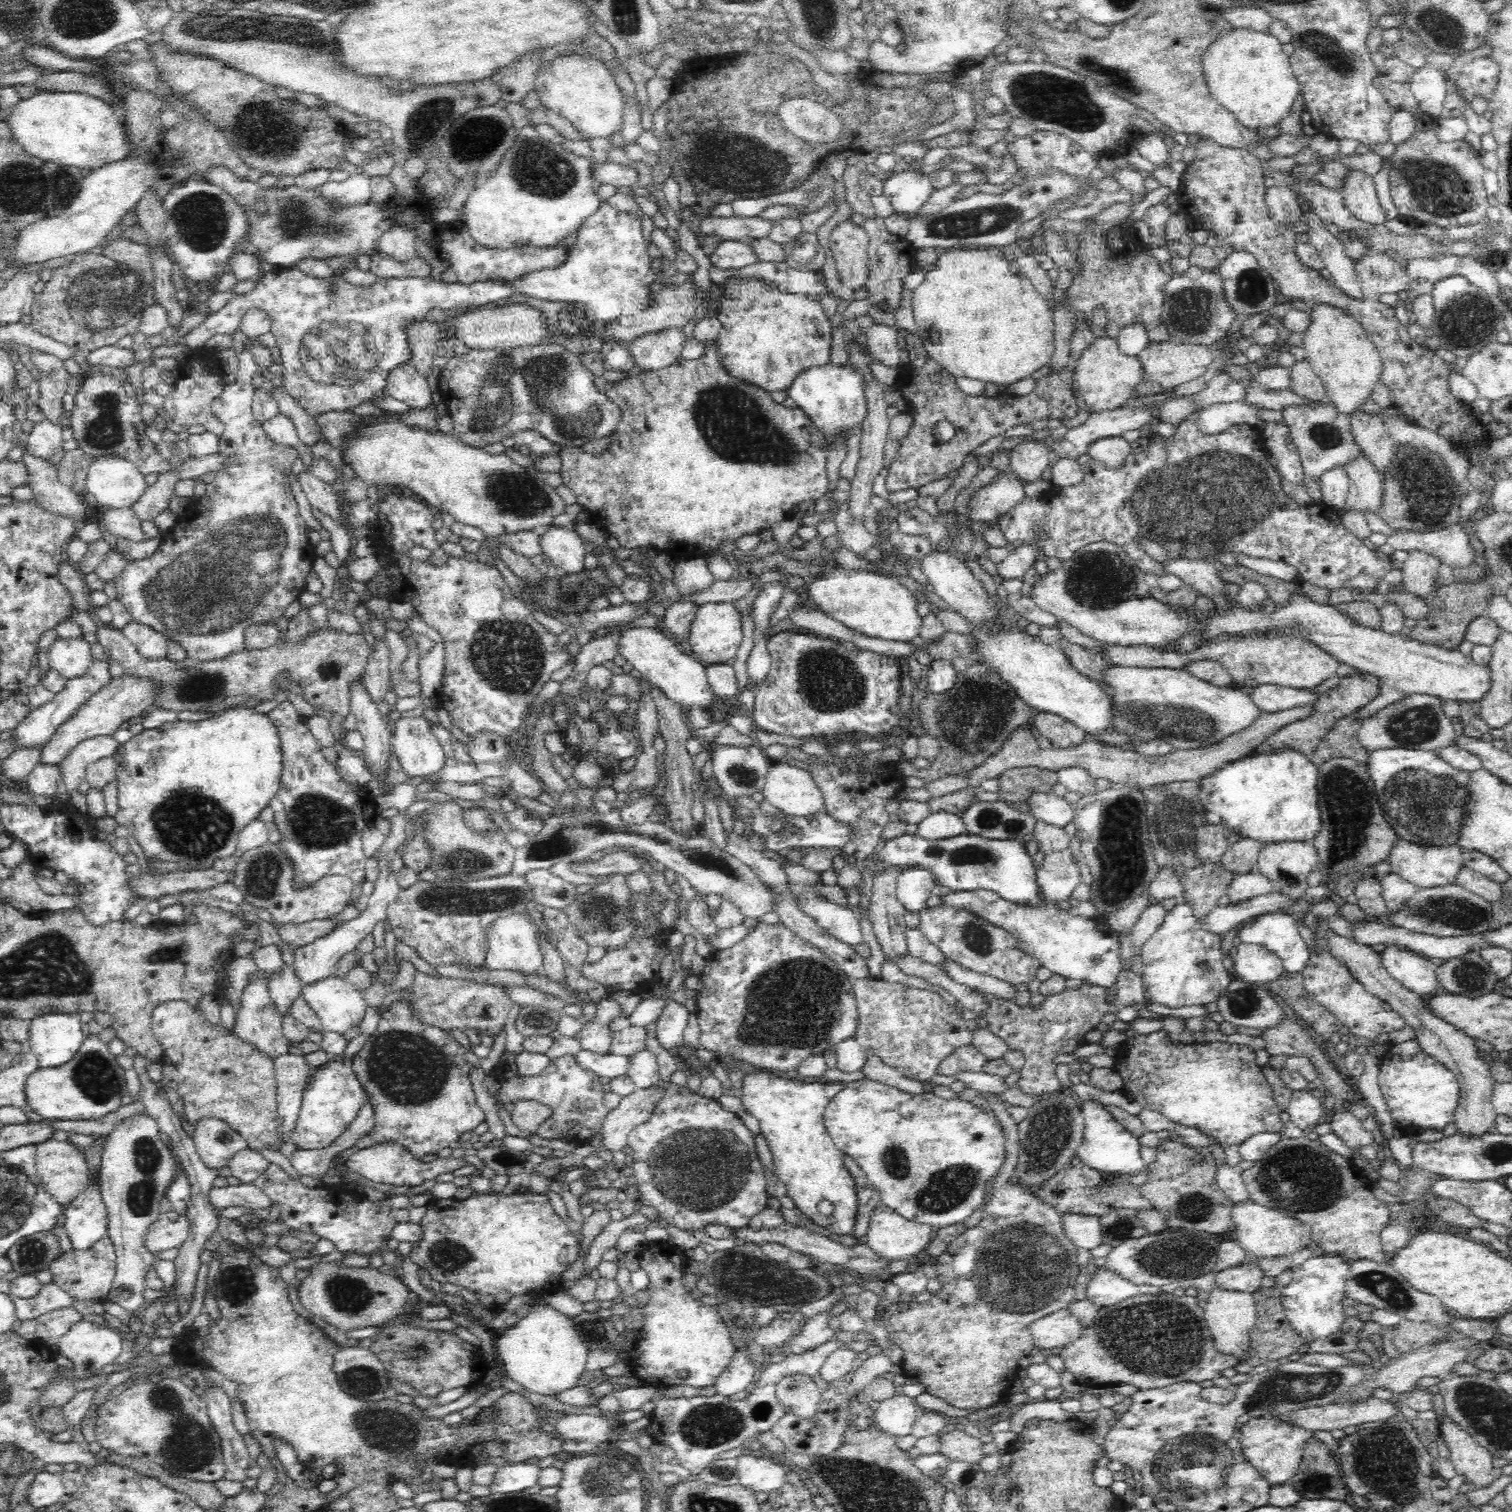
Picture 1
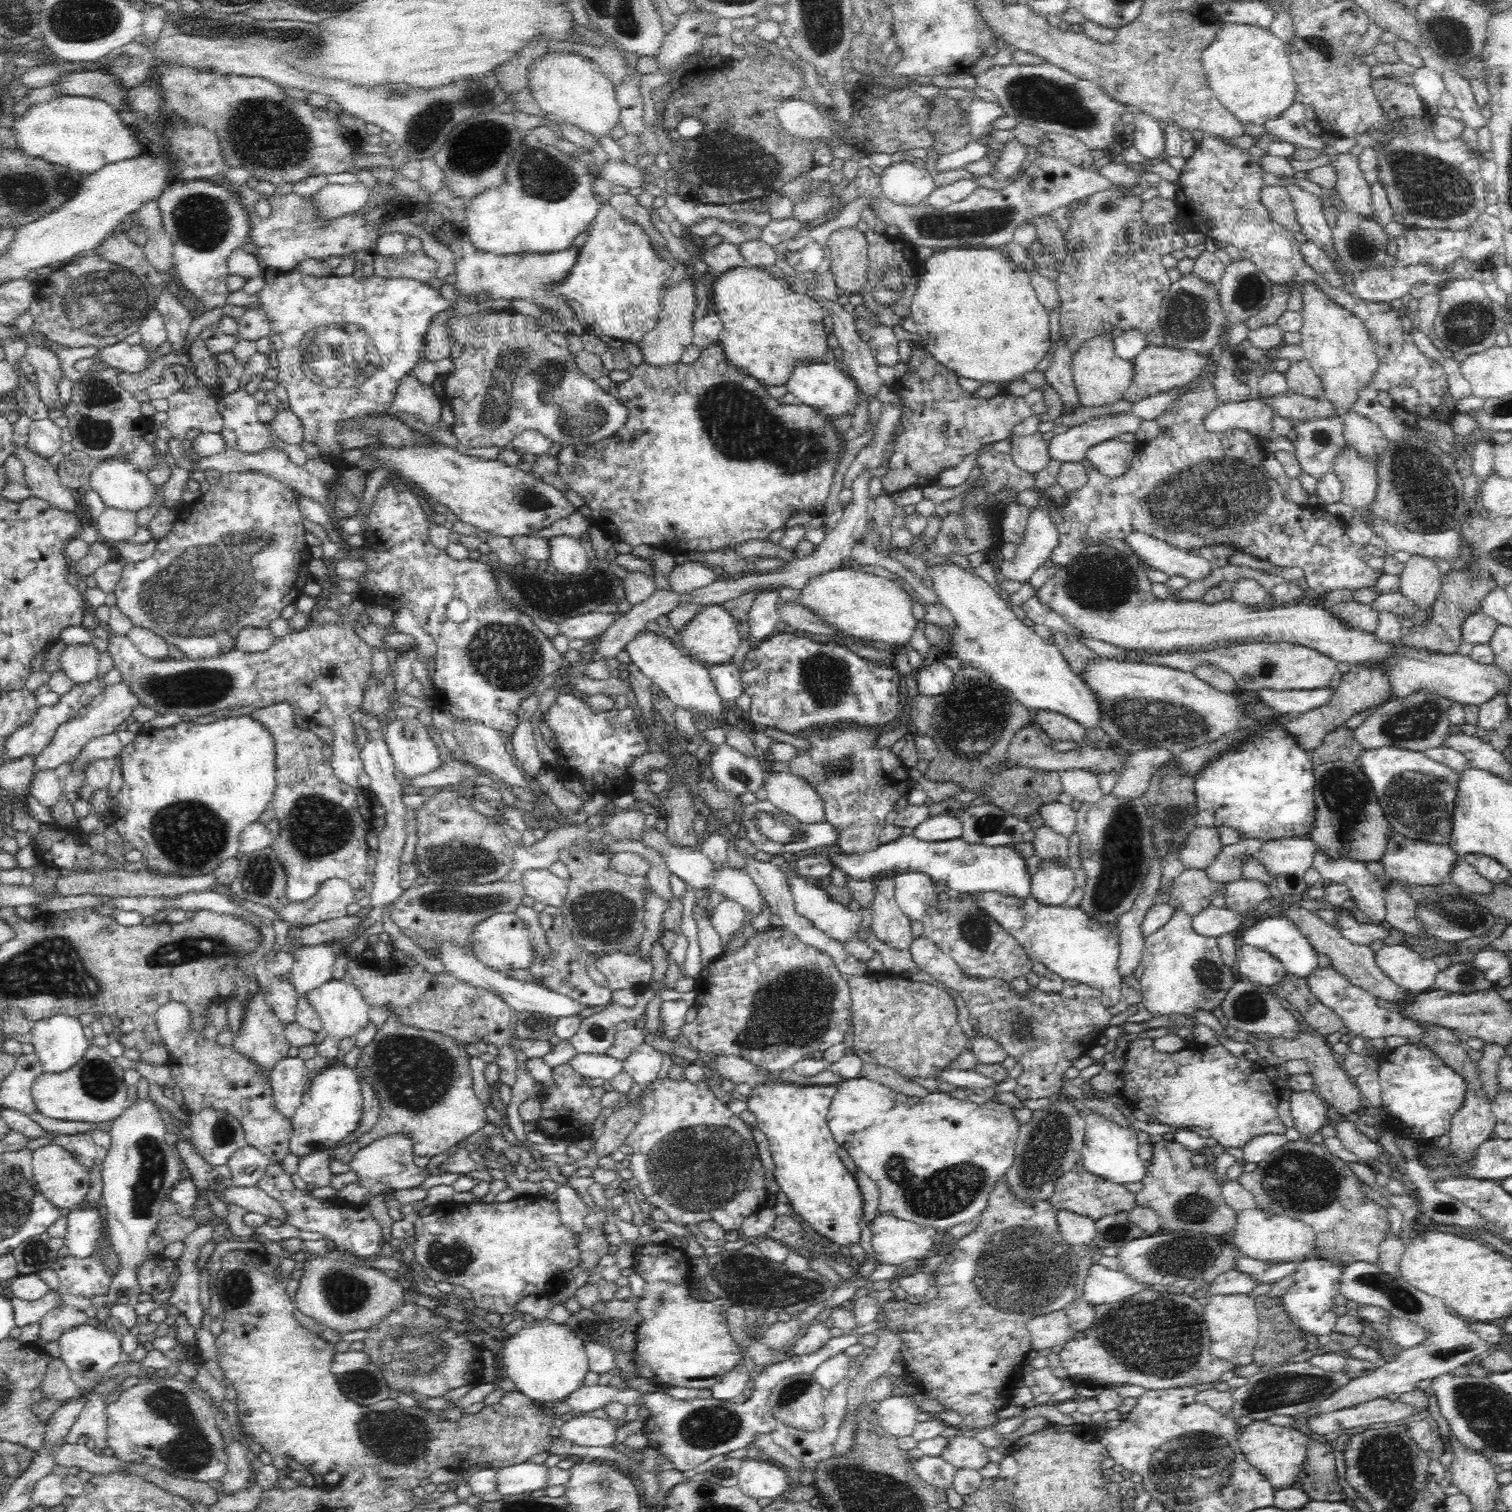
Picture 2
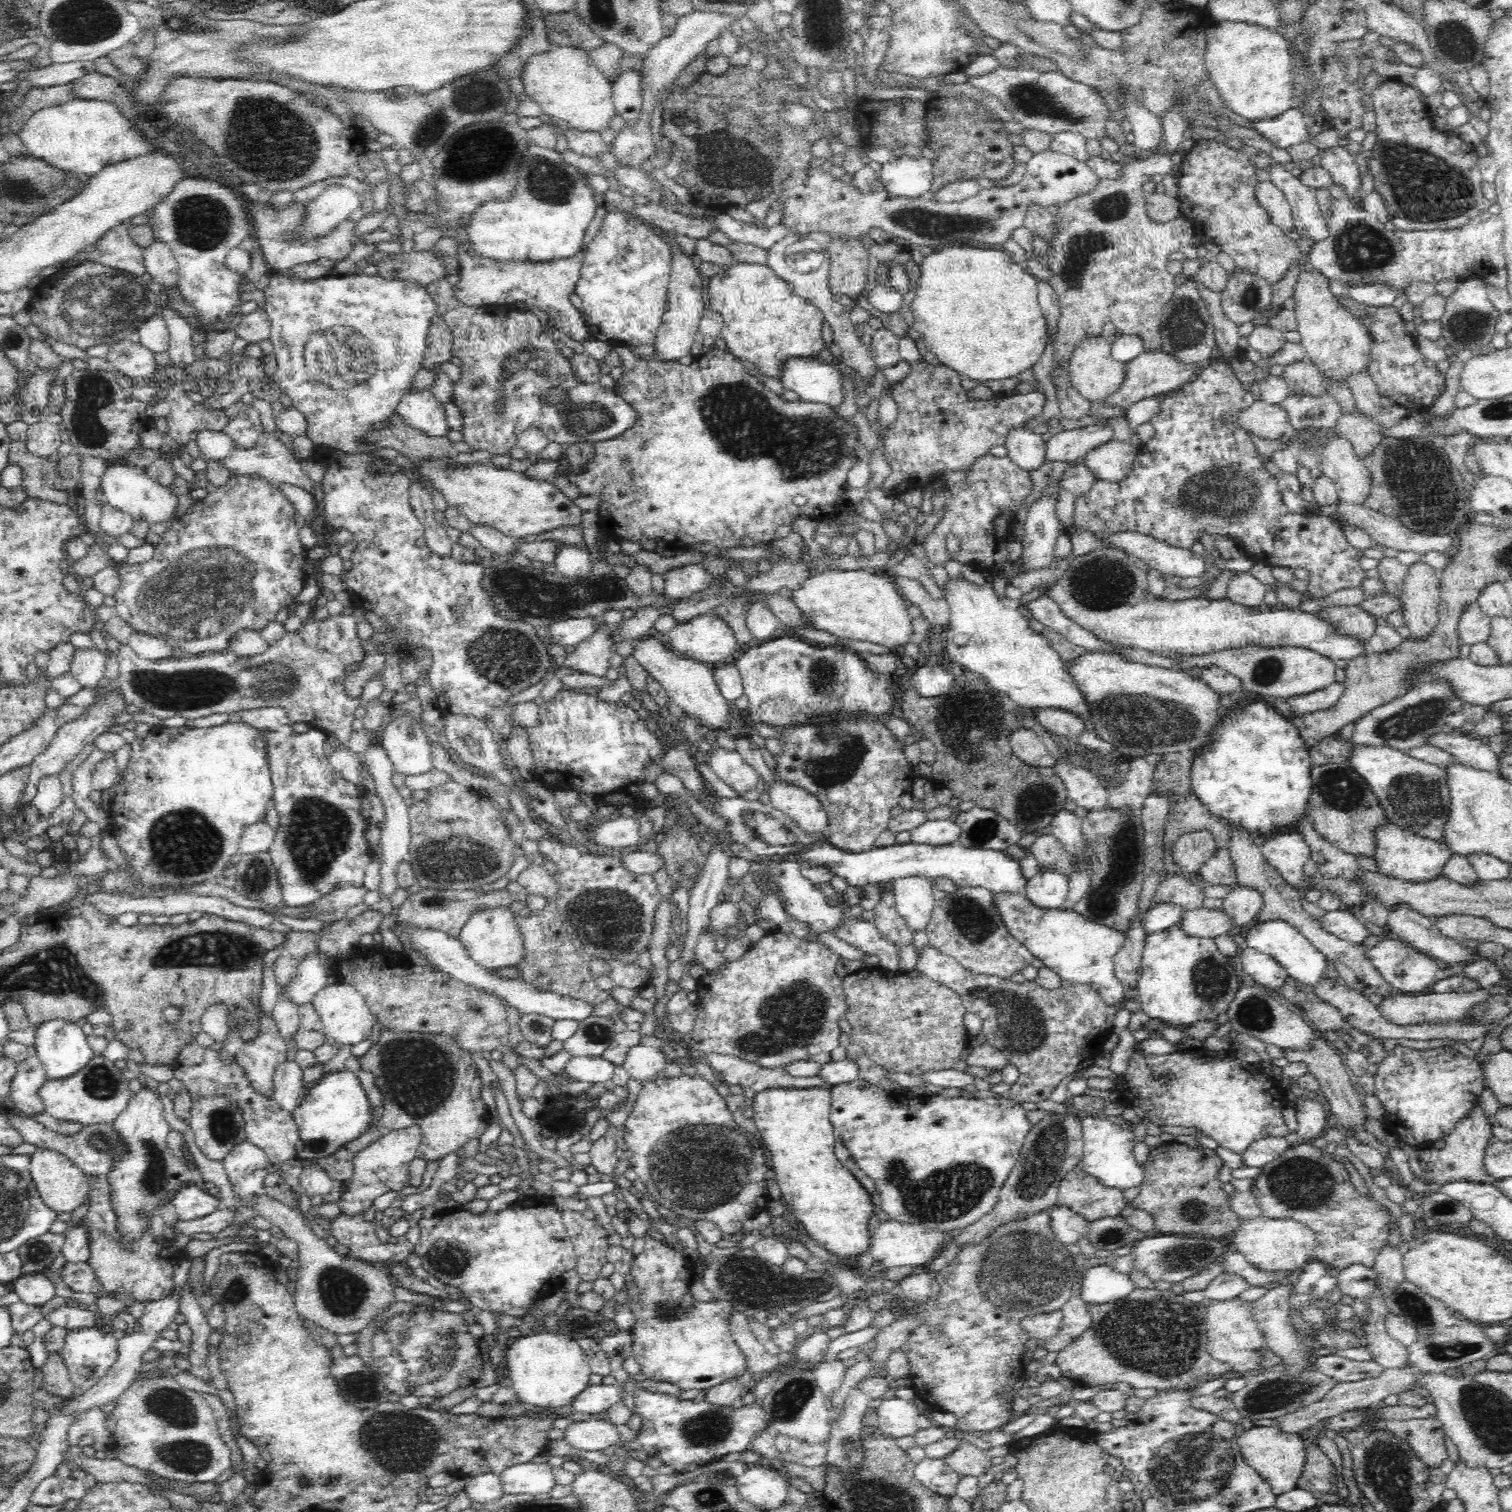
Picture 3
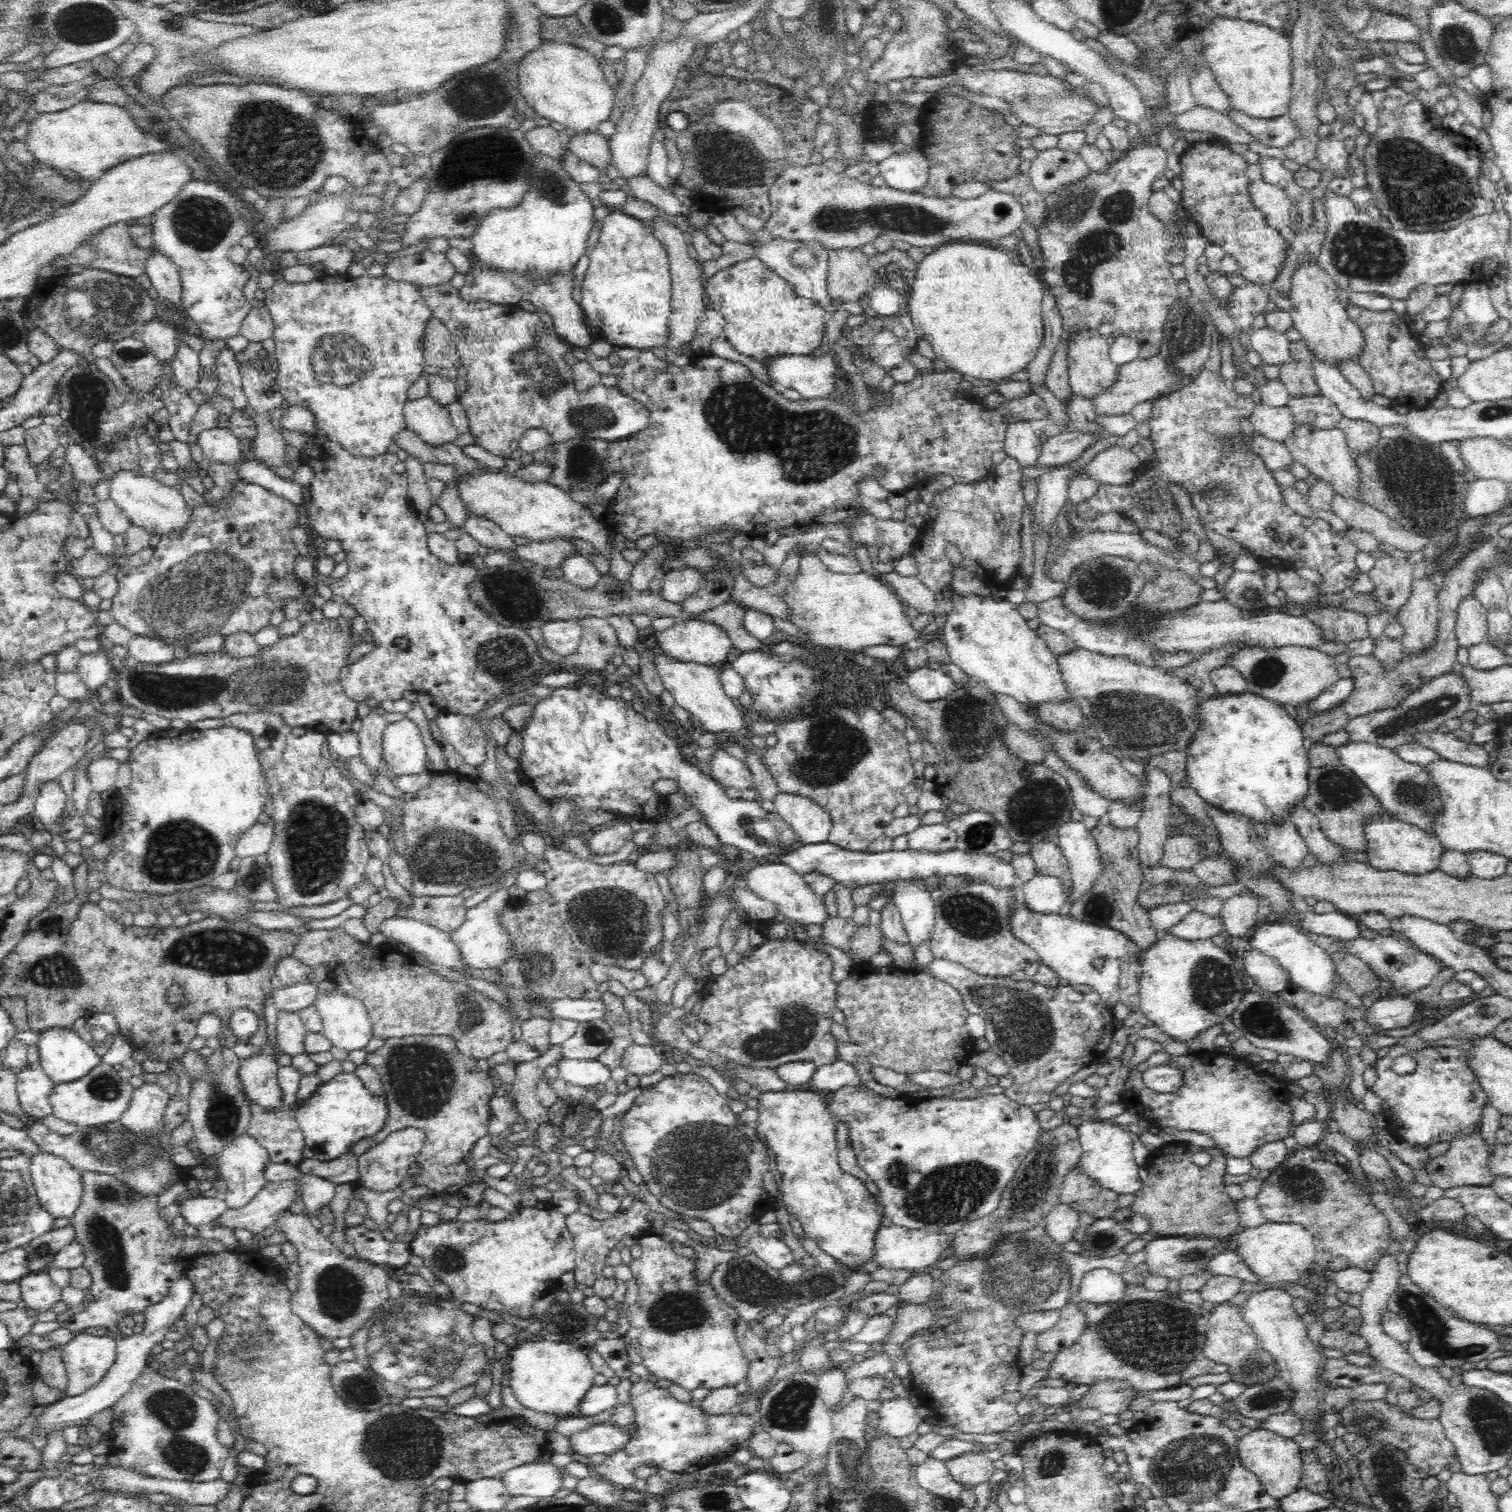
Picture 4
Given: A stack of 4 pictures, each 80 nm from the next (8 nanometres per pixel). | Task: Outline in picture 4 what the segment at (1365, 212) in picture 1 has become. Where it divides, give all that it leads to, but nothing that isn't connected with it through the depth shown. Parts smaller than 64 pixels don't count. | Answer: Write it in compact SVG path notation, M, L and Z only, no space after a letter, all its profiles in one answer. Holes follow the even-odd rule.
M1324 136L1316 148L1316 160L1322 164L1322 170L1331 171L1338 178L1350 179L1347 166L1350 154L1345 147L1346 144L1340 136Z

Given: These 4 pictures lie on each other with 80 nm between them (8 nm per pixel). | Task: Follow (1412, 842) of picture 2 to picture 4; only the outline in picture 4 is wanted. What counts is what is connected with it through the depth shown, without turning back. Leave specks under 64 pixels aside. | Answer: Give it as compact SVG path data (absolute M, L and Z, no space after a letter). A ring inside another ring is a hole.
M1386 809L1368 815L1363 820L1363 837L1366 841L1363 851L1366 852L1368 865L1378 870L1424 874L1424 872L1437 868L1438 859L1444 850L1432 833L1398 819L1398 815Z

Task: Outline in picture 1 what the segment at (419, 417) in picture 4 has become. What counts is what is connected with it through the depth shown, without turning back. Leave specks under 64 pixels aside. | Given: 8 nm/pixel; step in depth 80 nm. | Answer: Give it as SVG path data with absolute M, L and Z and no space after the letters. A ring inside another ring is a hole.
M406 364L404 368L398 368L390 374L388 395L402 402L409 410L426 410L437 405L428 380L416 372L411 364Z

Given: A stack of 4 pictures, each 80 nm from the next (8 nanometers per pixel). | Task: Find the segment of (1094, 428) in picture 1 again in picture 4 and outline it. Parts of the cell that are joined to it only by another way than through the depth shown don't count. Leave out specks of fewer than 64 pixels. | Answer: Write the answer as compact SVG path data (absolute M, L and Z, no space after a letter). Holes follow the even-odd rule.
M1074 430L1048 437L1046 442L1042 443L1040 454L1033 465L1036 468L1065 465L1080 457L1088 446L1097 441L1097 436Z

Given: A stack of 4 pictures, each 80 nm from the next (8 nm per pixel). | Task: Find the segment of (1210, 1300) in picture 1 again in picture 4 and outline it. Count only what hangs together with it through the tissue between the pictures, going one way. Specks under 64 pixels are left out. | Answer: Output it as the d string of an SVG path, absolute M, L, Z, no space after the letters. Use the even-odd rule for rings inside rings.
M1228 1302L1214 1305L1211 1310L1203 1352L1209 1360L1227 1366L1230 1380L1243 1384L1245 1388L1254 1384L1264 1384L1279 1376L1277 1360L1262 1348L1252 1329L1242 1320L1241 1307Z

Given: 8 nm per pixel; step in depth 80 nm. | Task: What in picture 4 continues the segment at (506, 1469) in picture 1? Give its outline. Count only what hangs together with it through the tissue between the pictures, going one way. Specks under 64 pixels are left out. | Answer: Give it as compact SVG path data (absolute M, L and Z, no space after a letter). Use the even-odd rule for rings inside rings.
M535 1462L508 1470L501 1481L512 1496L551 1498L562 1488L562 1472L551 1462Z

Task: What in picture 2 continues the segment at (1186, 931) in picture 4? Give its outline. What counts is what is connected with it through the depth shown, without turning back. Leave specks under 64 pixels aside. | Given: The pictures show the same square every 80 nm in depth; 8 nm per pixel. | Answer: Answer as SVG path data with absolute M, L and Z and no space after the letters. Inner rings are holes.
M1210 906L1191 914L1191 927L1196 934L1218 938L1236 932L1240 918L1233 910Z

